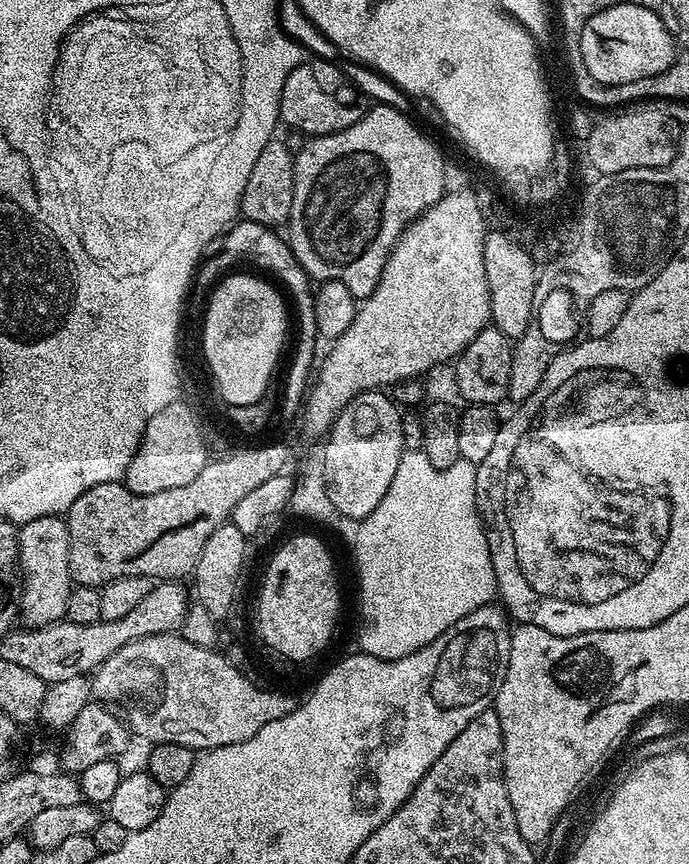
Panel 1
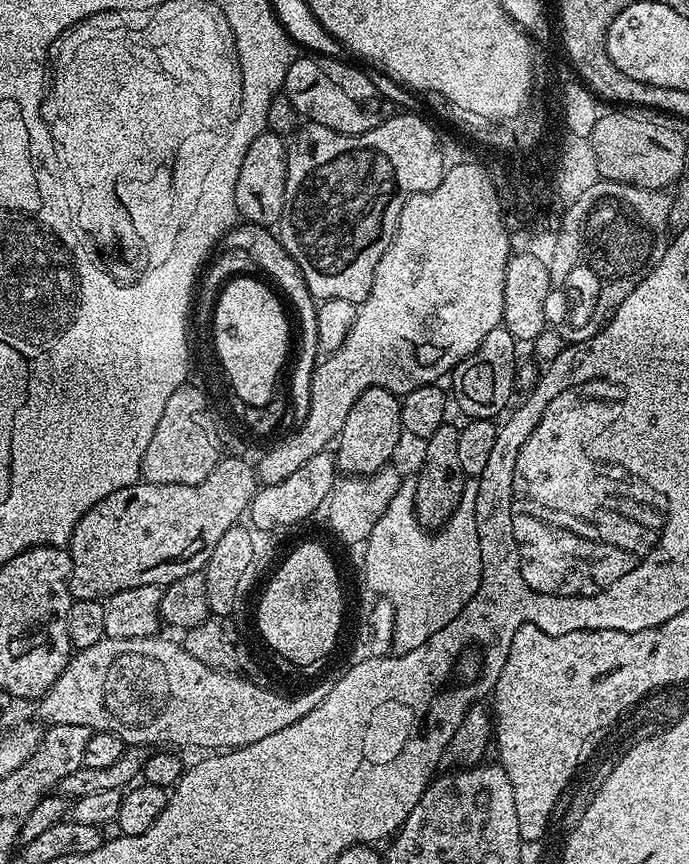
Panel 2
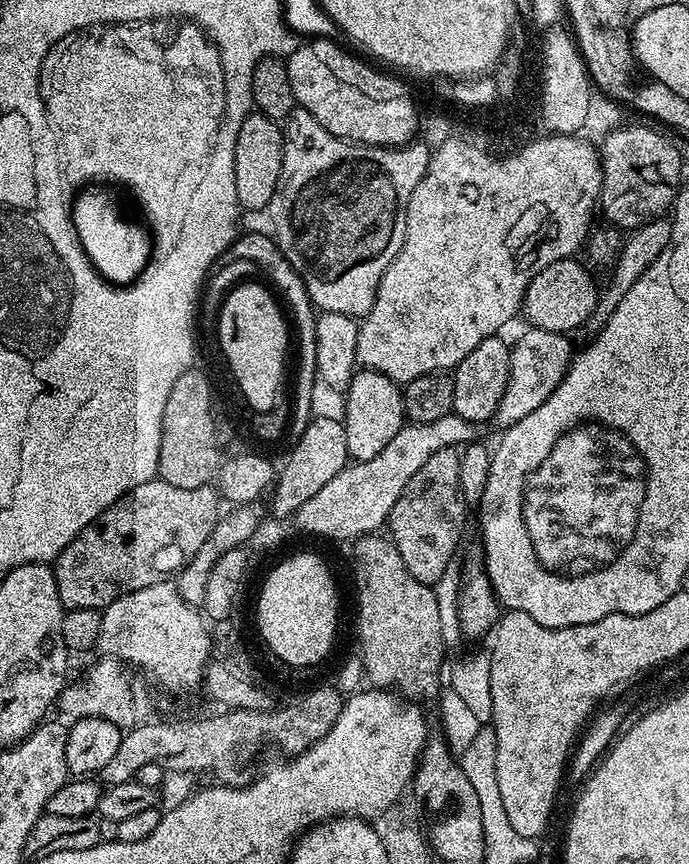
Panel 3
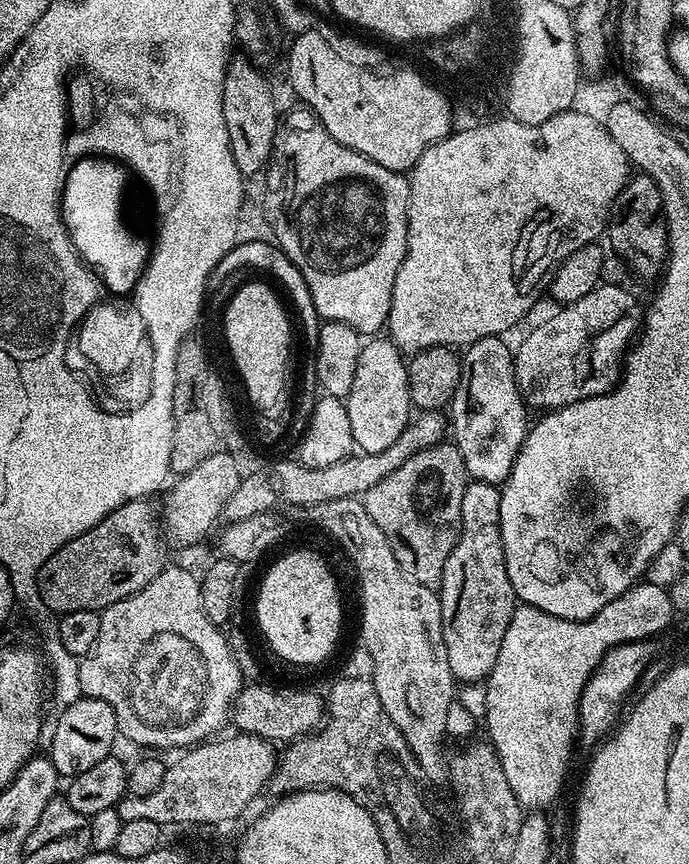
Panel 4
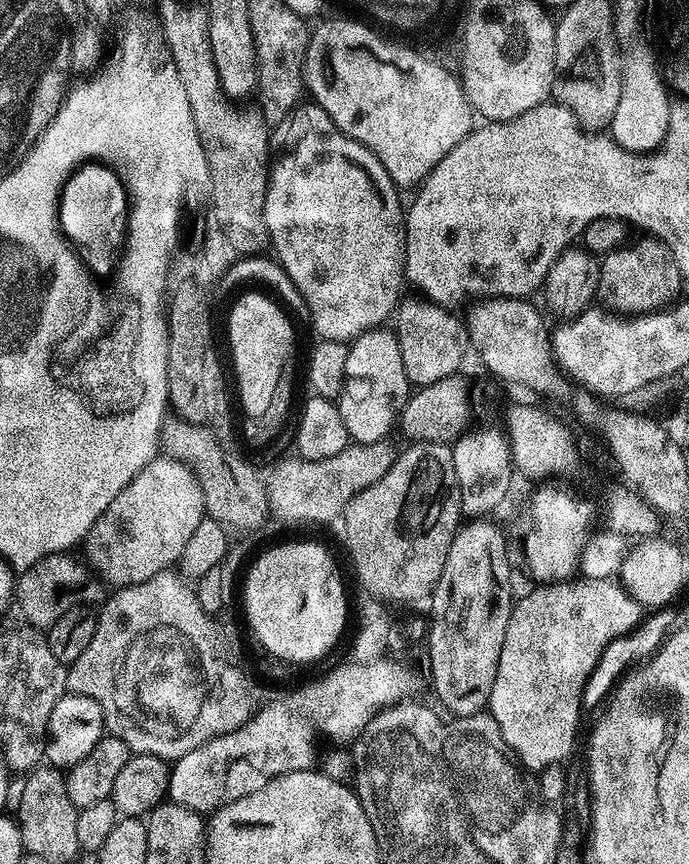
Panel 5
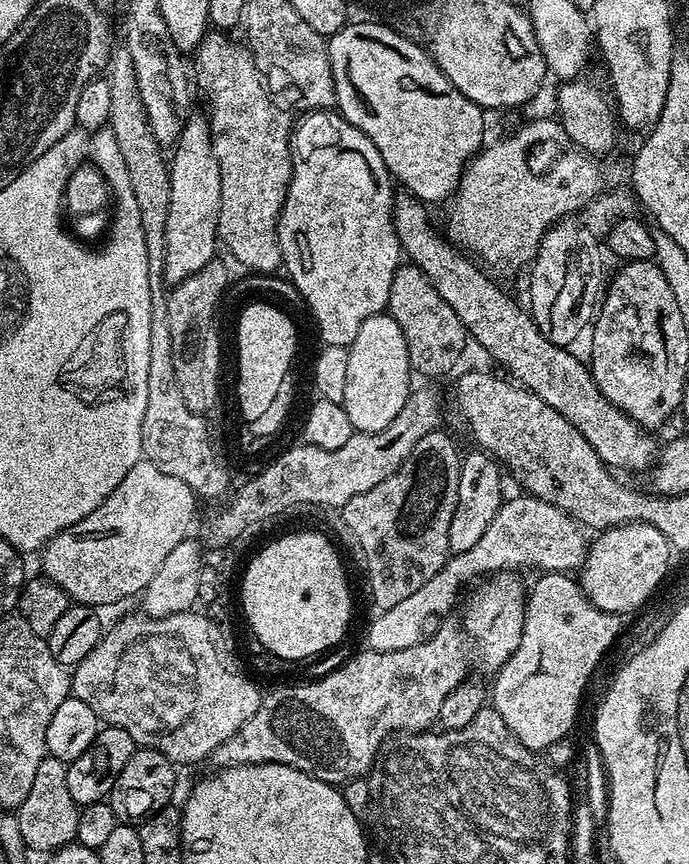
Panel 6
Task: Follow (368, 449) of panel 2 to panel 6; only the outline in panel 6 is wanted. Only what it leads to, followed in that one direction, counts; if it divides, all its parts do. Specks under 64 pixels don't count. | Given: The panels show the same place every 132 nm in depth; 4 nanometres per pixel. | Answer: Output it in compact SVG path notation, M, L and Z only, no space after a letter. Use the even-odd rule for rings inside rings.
M381 314L362 322L354 342L347 349L350 363L346 369L344 409L350 414L355 431L377 432L394 422L394 414L402 410L410 391L406 338L402 338L402 330L398 330L398 322L394 322L392 316Z

